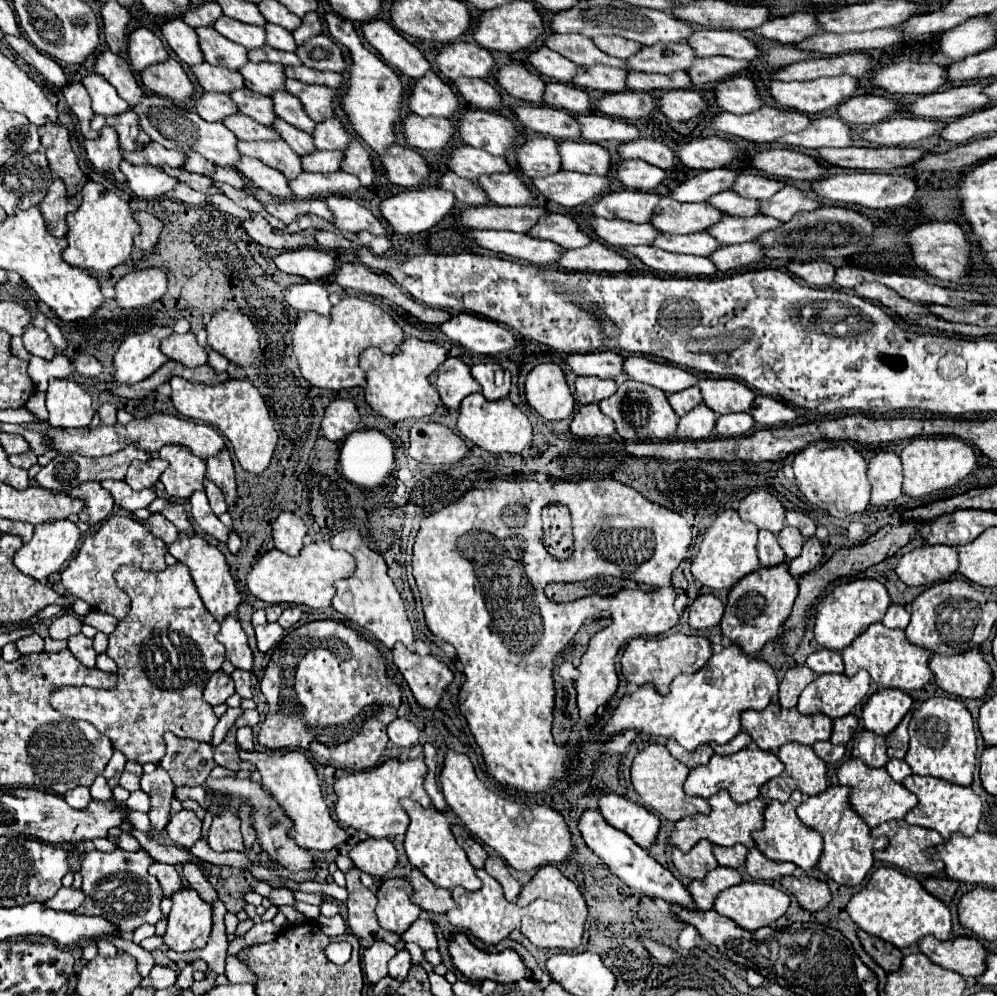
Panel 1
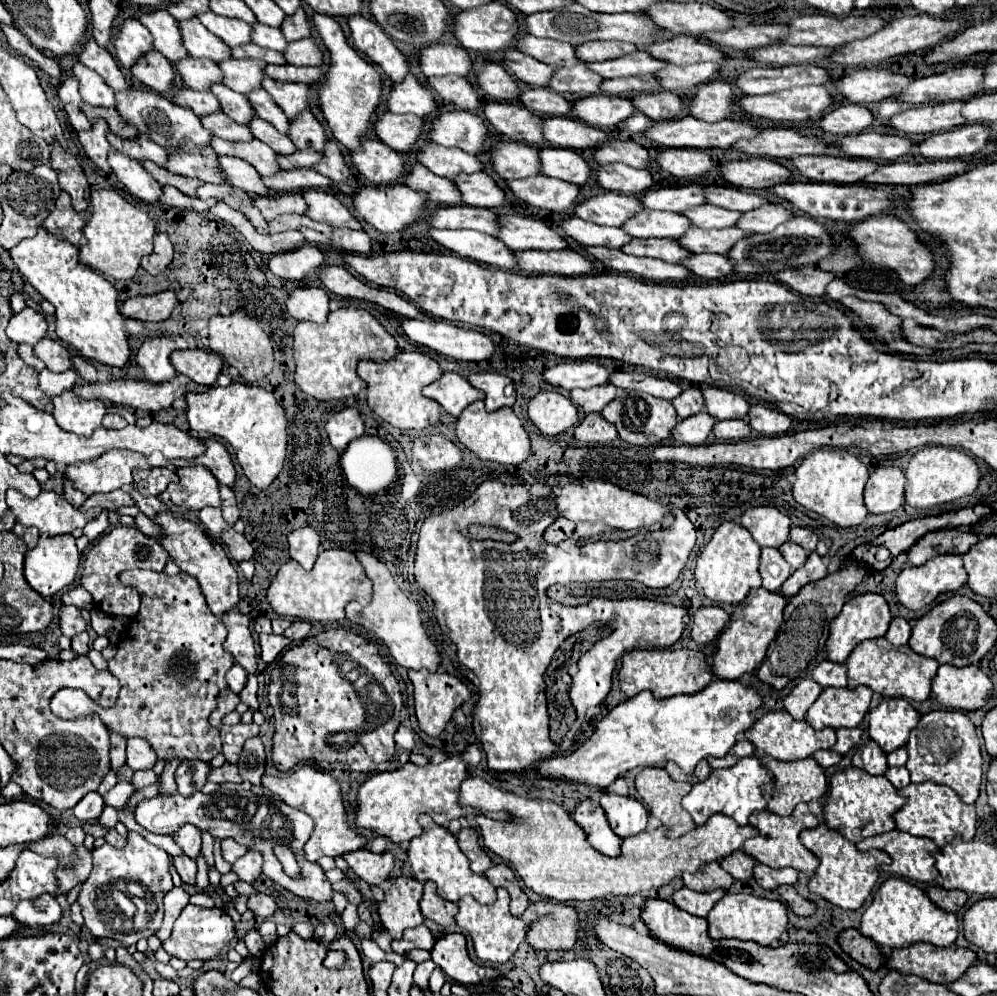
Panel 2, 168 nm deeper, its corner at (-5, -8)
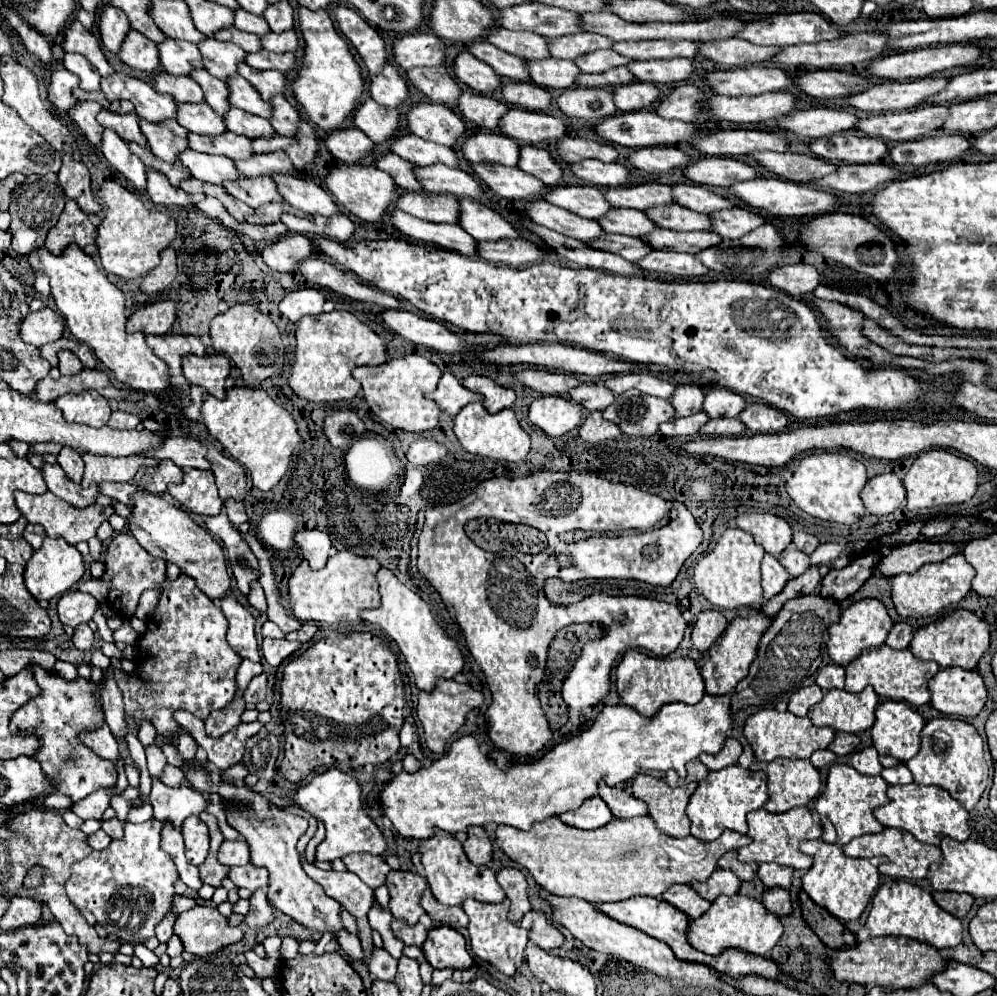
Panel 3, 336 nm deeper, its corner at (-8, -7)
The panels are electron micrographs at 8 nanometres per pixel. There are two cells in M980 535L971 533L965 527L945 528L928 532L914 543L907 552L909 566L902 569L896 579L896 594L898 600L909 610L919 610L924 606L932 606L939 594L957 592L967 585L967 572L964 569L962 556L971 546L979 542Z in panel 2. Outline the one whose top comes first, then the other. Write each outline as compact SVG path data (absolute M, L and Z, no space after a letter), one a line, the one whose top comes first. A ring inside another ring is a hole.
M965 527L928 532L908 550L907 562L911 566L920 566L935 556L963 556L971 546L979 542L979 537L980 535L971 533L971 530Z
M941 555L935 556L920 566L911 566L902 569L896 579L896 594L898 600L909 610L919 610L924 606L932 606L939 594L957 592L963 585L967 585L967 572L964 569L962 556Z

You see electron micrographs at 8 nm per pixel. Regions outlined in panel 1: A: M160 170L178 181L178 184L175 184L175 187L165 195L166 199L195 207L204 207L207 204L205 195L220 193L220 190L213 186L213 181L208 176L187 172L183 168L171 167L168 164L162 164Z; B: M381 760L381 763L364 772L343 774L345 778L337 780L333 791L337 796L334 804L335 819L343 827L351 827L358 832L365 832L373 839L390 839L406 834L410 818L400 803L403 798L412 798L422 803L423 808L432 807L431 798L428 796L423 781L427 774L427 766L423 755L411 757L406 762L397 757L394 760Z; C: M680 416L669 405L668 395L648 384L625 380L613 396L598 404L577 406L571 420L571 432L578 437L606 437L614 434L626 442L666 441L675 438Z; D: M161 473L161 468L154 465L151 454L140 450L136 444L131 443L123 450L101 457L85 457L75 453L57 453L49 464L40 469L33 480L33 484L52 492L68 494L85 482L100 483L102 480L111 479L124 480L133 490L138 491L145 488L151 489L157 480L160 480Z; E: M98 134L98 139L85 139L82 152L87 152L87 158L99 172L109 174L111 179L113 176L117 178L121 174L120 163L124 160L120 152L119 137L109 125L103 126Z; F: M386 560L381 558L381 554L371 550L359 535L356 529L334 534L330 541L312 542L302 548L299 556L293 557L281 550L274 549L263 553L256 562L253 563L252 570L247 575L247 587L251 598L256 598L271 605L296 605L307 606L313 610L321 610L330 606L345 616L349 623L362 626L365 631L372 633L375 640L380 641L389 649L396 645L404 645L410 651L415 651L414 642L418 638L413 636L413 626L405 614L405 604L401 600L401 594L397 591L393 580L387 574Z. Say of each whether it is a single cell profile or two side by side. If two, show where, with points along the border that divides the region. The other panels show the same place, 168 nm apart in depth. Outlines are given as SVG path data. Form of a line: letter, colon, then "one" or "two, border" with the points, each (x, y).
A: two, border (178, 183), (183, 182), (204, 195)
B: one
C: two, border (598, 404), (598, 408), (613, 423), (615, 433)
D: two, border (151, 460), (135, 459), (128, 466), (124, 479)
E: one
F: two, border (330, 541), (334, 548), (346, 551), (355, 560), (354, 571), (334, 585), (332, 606)

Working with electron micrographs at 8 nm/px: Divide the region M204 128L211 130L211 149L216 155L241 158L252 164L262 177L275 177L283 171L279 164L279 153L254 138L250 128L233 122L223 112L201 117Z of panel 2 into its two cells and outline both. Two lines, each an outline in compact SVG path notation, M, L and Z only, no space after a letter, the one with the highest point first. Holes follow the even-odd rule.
M223 112L212 114L211 117L201 117L204 128L211 130L213 136L231 142L250 142L254 140L250 128L233 122L232 118Z
M213 136L210 148L216 155L233 156L249 162L262 177L275 177L283 171L279 164L279 153L257 139L250 142L231 142Z

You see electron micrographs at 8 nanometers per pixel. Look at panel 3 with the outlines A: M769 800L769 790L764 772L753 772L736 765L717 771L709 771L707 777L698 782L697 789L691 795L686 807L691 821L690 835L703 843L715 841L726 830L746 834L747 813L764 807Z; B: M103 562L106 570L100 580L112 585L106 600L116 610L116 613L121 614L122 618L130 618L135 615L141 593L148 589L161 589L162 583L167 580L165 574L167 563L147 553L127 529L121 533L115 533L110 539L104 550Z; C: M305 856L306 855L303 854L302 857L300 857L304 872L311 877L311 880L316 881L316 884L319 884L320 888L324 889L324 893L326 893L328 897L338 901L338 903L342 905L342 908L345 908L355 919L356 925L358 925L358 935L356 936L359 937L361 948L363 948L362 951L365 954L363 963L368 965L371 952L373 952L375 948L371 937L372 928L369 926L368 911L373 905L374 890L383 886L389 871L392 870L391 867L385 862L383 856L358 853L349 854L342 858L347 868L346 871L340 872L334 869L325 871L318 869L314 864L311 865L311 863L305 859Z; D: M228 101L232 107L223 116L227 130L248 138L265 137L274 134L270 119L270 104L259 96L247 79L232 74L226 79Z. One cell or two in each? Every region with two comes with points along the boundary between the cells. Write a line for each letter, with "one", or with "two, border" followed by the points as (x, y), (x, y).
A: one
B: one
C: two, border (346, 870), (356, 874), (373, 890)
D: two, border (232, 106), (236, 106), (249, 113), (258, 114), (267, 120)

